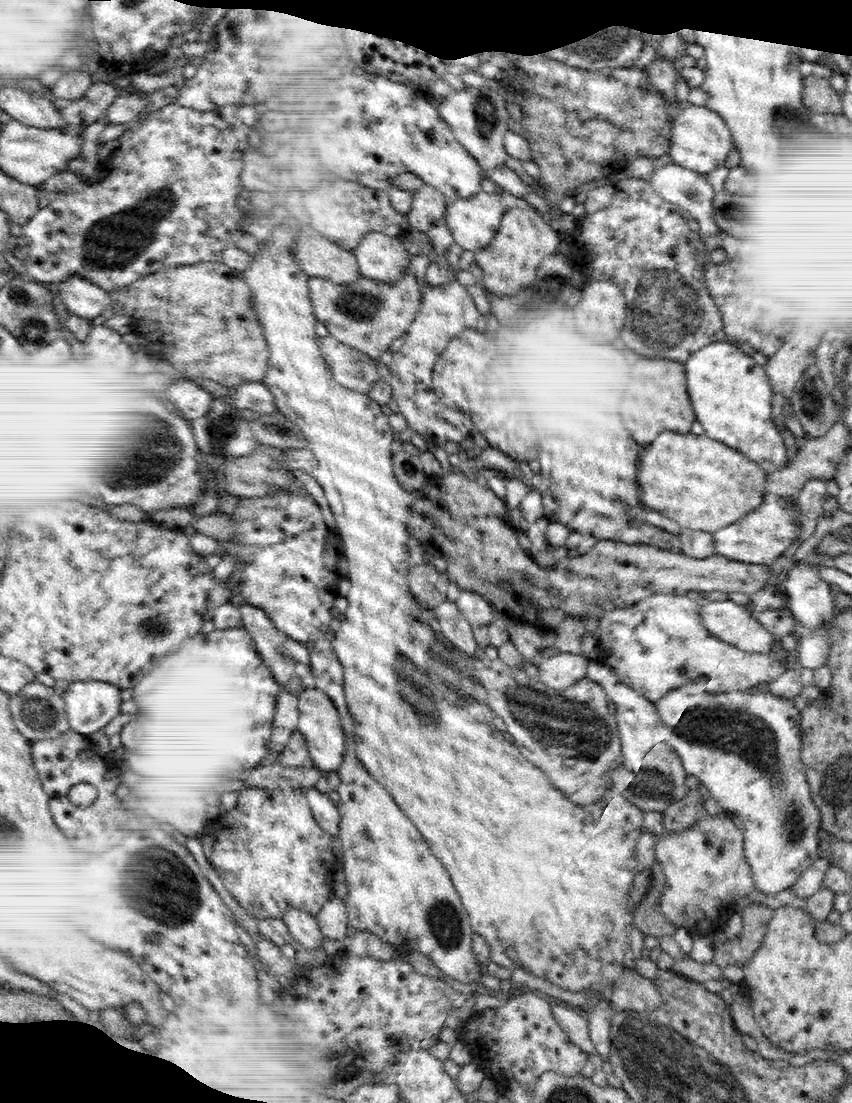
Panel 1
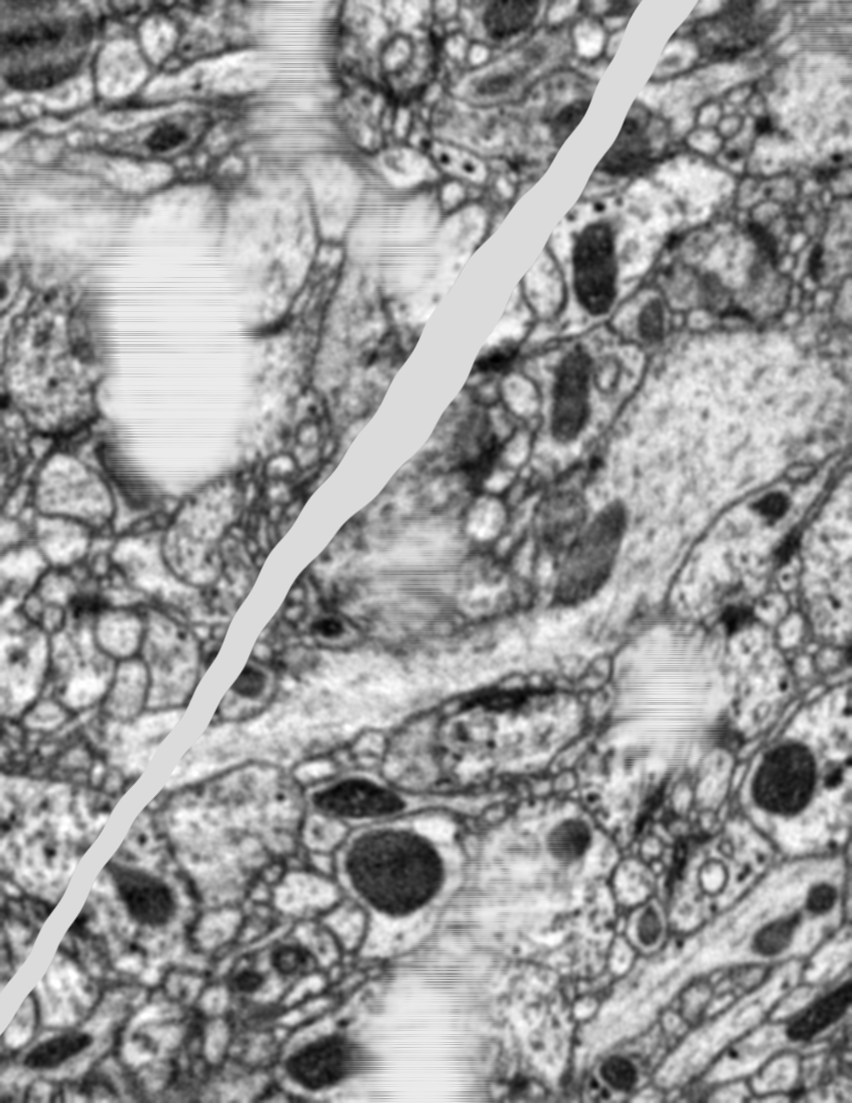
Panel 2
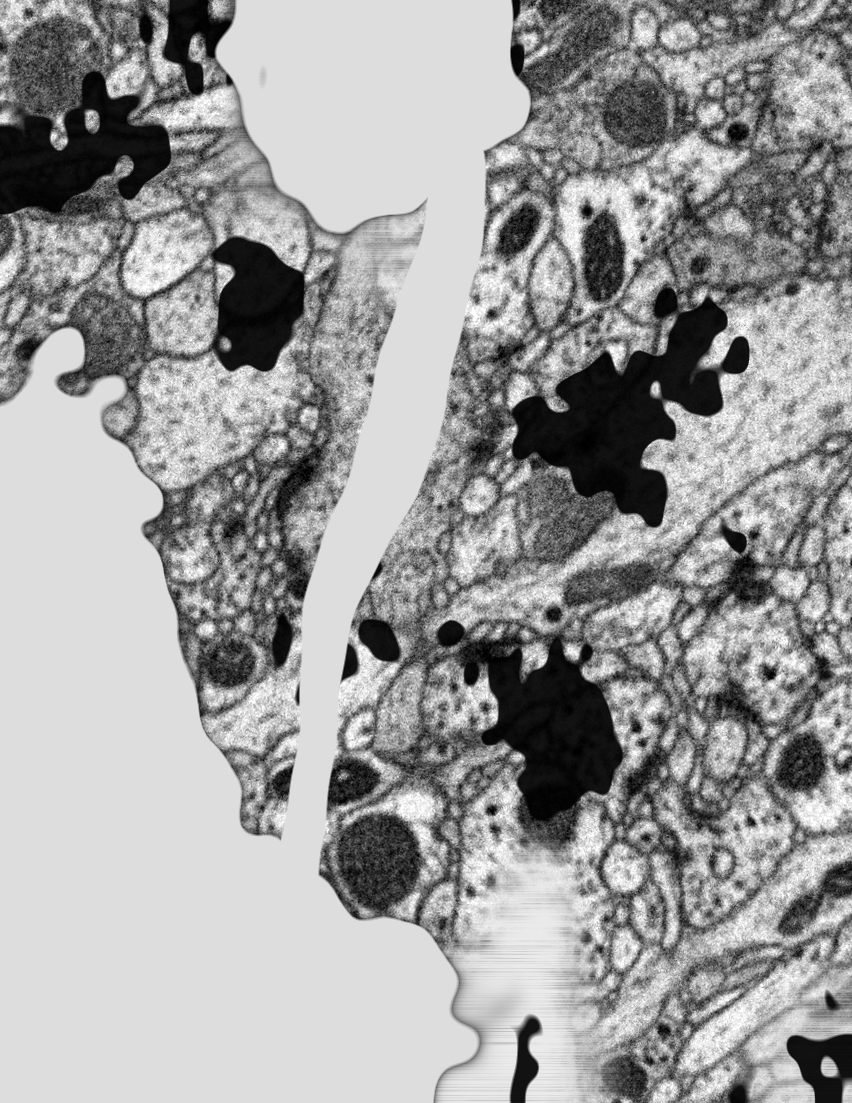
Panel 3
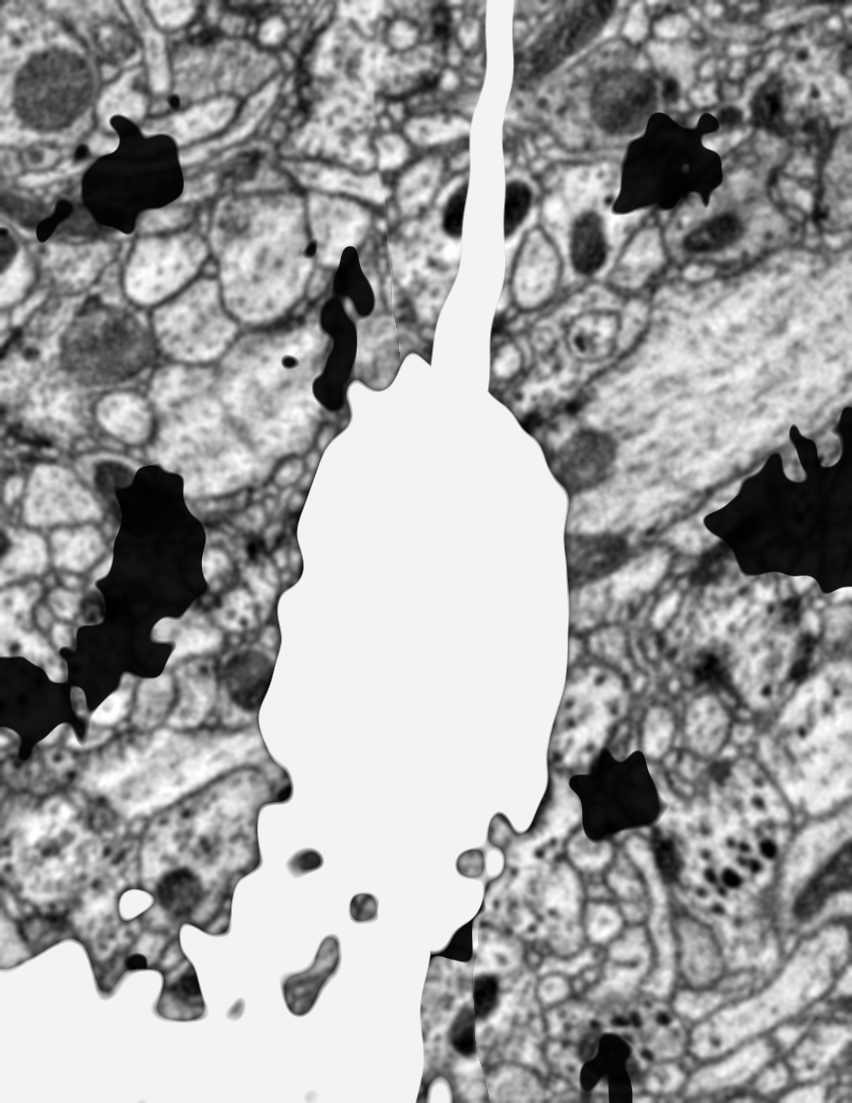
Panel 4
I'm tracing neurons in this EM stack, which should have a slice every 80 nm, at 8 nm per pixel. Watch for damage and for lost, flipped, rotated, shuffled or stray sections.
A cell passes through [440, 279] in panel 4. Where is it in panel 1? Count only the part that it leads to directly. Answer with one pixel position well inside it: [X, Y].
[655, 641]

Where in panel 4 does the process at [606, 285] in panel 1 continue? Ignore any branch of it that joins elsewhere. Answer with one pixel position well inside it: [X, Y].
[125, 415]

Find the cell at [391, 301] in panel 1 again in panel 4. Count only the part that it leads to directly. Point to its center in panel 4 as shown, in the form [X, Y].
[197, 682]

